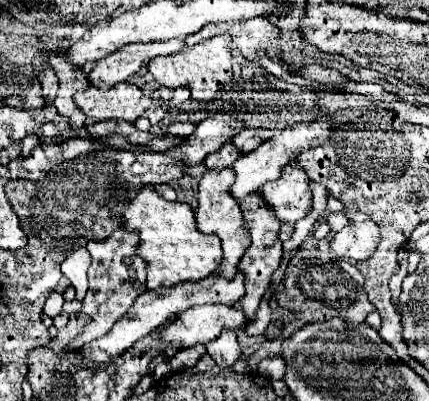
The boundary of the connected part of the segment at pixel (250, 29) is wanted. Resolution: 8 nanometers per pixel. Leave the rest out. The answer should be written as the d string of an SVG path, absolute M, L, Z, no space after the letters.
M264 16L253 17L245 21L230 21L224 23L210 23L200 31L189 35L185 45L192 48L202 39L212 38L216 35L228 33L242 55L256 65L256 57L264 55L270 45L278 41L280 31Z

